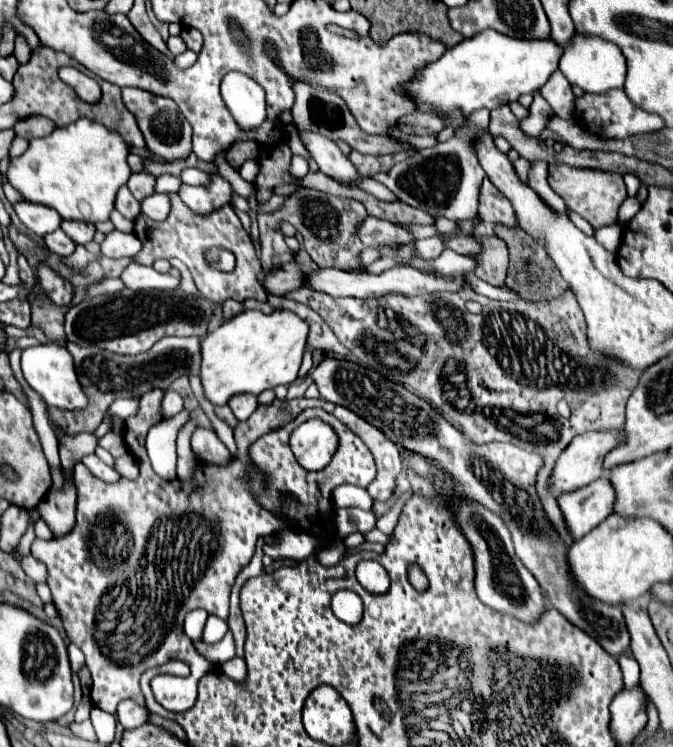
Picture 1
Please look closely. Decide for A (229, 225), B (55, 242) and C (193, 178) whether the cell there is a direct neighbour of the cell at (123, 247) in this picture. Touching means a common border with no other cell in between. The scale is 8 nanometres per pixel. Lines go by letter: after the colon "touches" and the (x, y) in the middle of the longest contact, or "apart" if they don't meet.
A: touches (140, 242)
B: apart
C: apart

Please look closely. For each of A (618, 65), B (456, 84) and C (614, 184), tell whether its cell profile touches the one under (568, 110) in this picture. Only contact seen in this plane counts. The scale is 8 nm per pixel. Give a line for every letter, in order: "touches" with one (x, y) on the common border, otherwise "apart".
A: touches (564, 76)
B: touches (548, 78)
C: apart

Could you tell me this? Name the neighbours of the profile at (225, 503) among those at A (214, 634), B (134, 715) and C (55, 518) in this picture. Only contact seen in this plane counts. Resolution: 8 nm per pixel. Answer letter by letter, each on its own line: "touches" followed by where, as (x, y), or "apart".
A: touches (218, 615)
B: touches (129, 699)
C: touches (75, 513)

